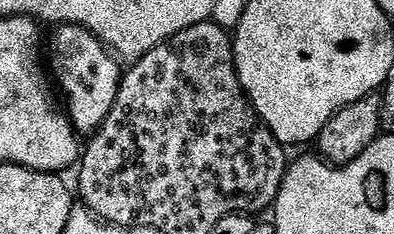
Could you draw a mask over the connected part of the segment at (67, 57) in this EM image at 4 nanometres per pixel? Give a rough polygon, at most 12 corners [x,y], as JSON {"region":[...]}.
{"region":[[58,26],[48,70],[78,136],[107,121],[123,76],[87,29]]}

